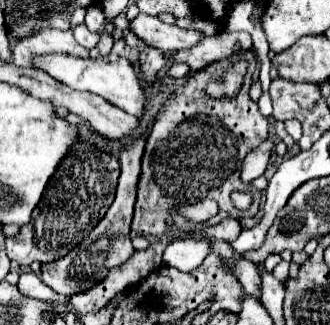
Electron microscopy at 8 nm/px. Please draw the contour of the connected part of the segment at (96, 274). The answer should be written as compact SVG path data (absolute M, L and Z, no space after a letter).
M146 136L138 138L136 142L132 142L130 146L126 146L120 152L118 160L122 166L122 174L118 180L116 198L114 198L112 206L108 208L106 216L88 234L88 238L84 238L80 242L80 246L76 246L76 250L72 250L64 258L50 262L50 264L42 264L42 282L48 284L54 292L72 296L80 290L86 290L86 288L94 286L96 282L100 282L112 266L124 264L134 254L134 246L132 246L128 234L130 234L130 222L132 222L132 212L134 212L134 202L136 202L136 182L140 176L140 160L144 154L144 144L146 144Z

